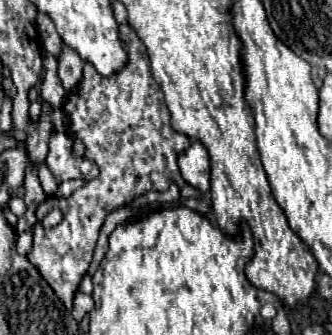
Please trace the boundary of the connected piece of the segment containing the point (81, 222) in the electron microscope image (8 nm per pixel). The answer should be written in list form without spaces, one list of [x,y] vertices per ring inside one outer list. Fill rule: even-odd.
[[[121,24],[119,38],[127,50],[125,66],[111,76],[101,76],[93,64],[85,62],[81,82],[67,94],[61,108],[67,114],[67,134],[81,138],[86,146],[84,155],[89,160],[95,160],[99,176],[85,182],[69,198],[49,196],[39,206],[39,220],[43,220],[53,208],[63,212],[63,220],[49,230],[37,224],[33,228],[33,250],[27,256],[69,310],[73,308],[73,296],[79,288],[79,280],[87,272],[93,258],[97,234],[105,216],[125,206],[139,194],[149,190],[165,192],[171,182],[177,182],[179,188],[185,184],[177,166],[177,156],[191,142],[185,134],[171,128],[163,92],[151,76],[147,50],[139,36],[129,24]]]

